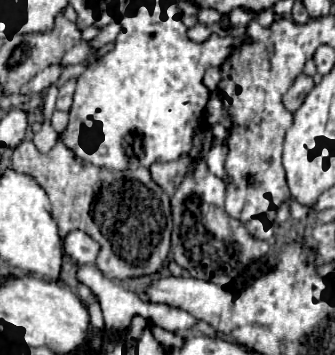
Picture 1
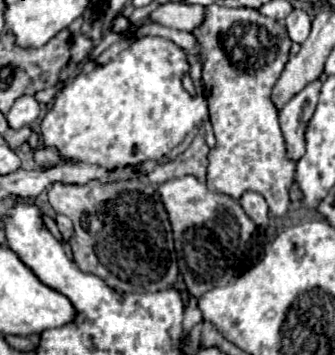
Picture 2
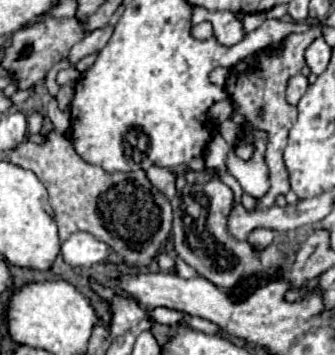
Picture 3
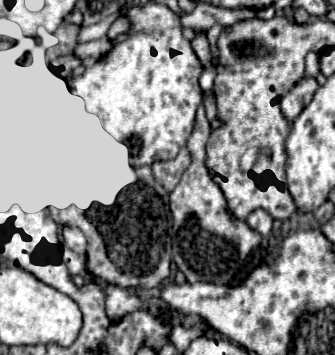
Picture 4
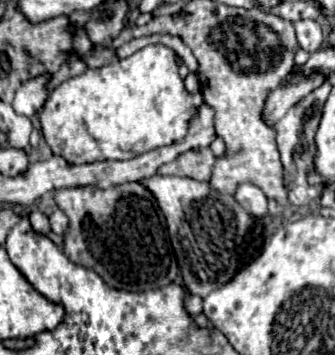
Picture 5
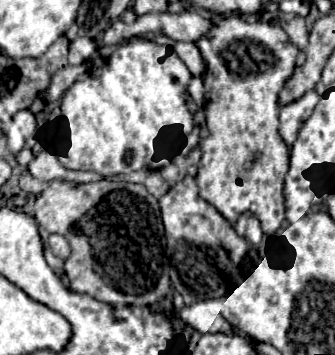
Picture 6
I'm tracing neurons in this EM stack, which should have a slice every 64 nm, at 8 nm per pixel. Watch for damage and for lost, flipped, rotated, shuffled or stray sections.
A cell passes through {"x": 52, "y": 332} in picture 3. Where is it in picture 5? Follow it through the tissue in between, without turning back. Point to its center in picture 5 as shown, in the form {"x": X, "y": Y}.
{"x": 2, "y": 304}

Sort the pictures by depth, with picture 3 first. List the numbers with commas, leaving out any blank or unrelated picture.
3, 1, 4, 6, 2, 5

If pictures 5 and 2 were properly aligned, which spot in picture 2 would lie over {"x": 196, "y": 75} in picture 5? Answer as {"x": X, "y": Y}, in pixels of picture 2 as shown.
{"x": 195, "y": 78}

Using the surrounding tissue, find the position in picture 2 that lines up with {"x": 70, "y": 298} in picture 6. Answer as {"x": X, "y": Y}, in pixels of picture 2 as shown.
{"x": 80, "y": 282}

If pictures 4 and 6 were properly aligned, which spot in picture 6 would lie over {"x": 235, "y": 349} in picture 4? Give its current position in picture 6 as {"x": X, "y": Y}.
{"x": 244, "y": 339}

